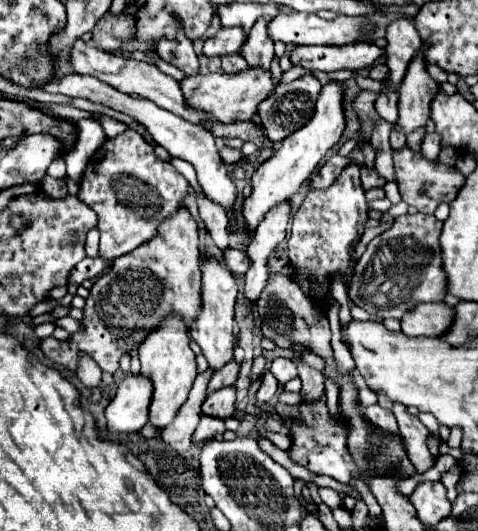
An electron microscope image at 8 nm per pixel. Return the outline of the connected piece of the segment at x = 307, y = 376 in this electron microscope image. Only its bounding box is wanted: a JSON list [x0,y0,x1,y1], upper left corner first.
[290,355,324,403]

